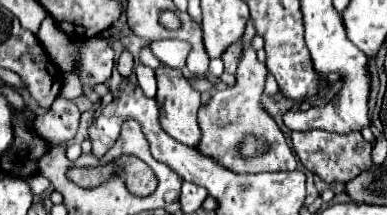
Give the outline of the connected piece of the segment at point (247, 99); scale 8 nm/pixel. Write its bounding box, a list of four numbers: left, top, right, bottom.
[198,18,296,173]

